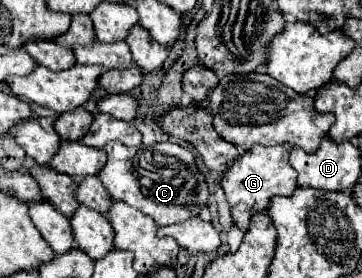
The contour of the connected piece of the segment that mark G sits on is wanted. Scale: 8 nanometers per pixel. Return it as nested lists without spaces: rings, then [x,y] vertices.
[[[254,145],[250,151],[240,155],[234,163],[226,167],[220,185],[230,205],[232,219],[242,231],[248,229],[250,215],[256,211],[264,211],[274,195],[292,195],[292,191],[298,187],[294,167],[288,163],[288,149],[284,145],[274,145],[274,147]]]

